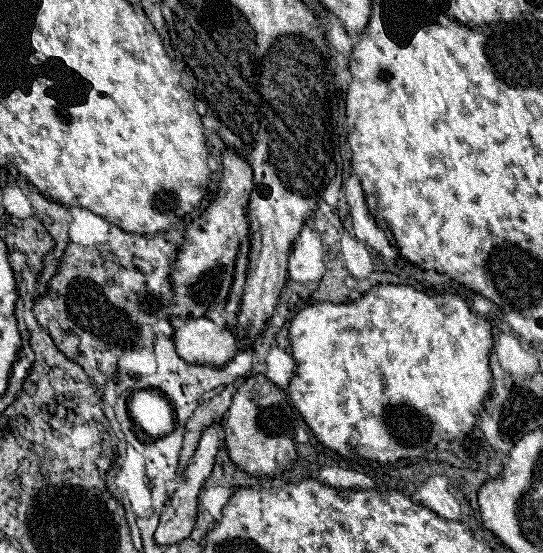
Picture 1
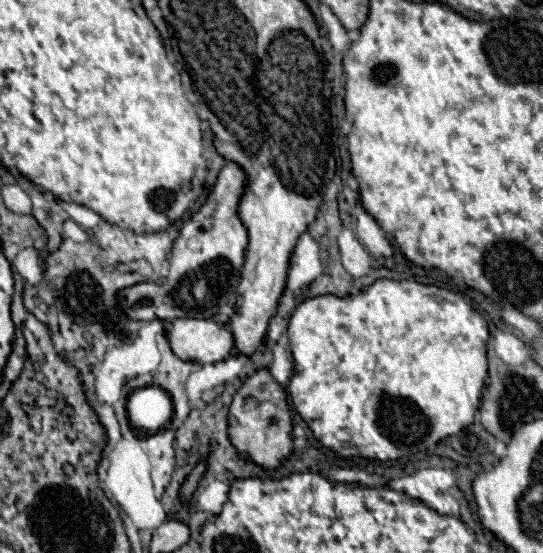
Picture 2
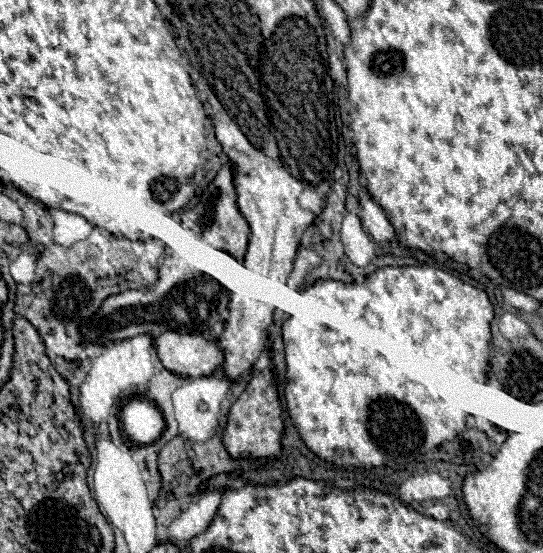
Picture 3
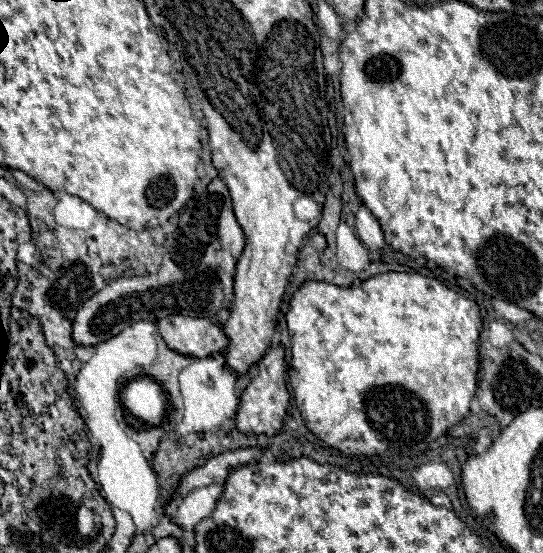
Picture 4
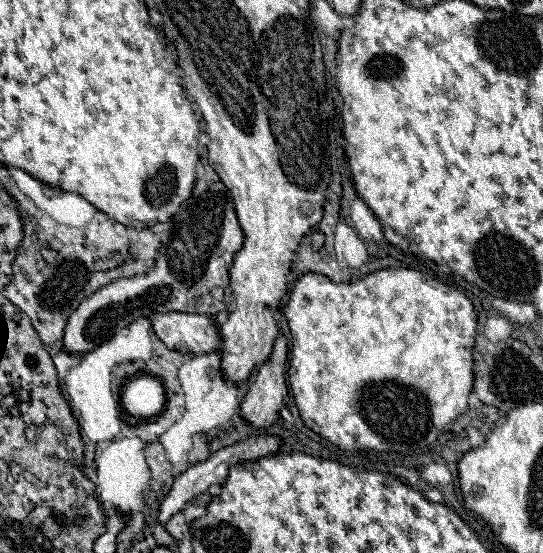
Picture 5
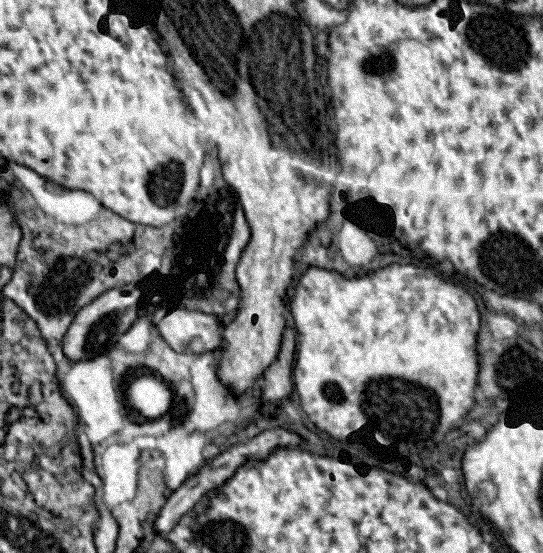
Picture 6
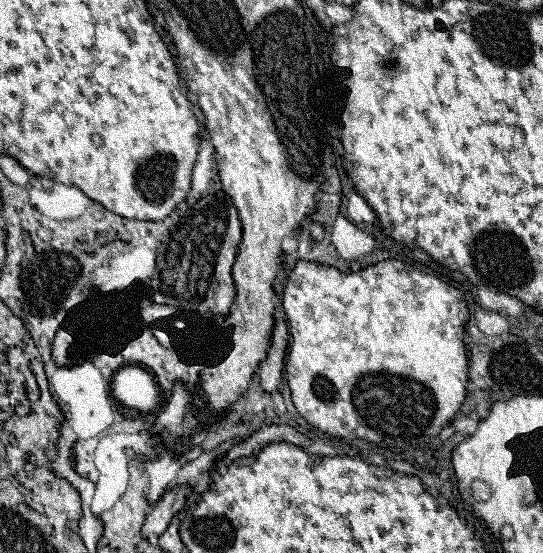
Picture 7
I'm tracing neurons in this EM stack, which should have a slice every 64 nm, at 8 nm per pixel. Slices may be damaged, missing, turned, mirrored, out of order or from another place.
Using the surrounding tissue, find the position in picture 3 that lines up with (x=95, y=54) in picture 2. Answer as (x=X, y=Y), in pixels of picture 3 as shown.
(x=100, y=43)

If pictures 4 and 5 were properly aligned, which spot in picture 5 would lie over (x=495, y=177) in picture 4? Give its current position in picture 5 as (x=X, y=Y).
(x=495, y=177)

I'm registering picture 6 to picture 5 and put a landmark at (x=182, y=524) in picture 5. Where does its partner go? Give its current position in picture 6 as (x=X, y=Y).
(x=189, y=525)

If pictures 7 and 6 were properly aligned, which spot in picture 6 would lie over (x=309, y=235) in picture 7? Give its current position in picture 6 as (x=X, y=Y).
(x=316, y=236)

